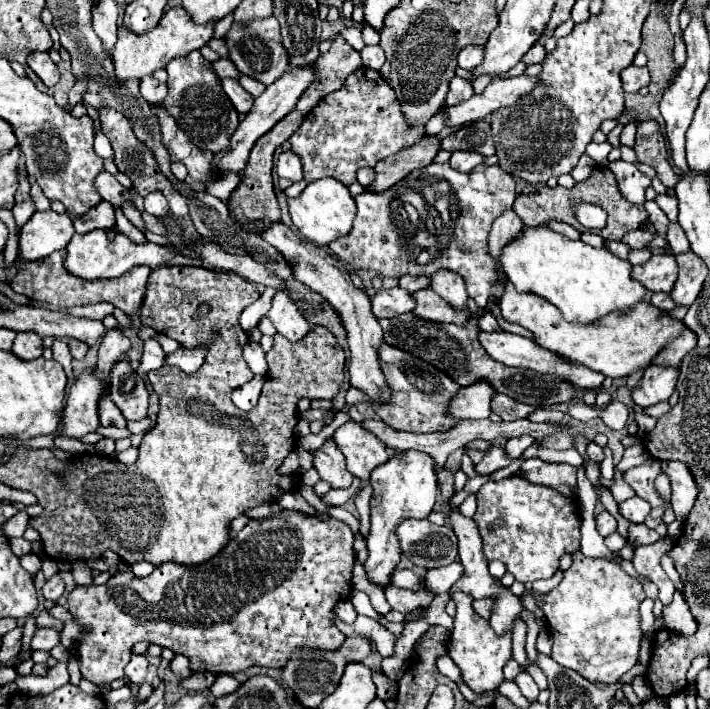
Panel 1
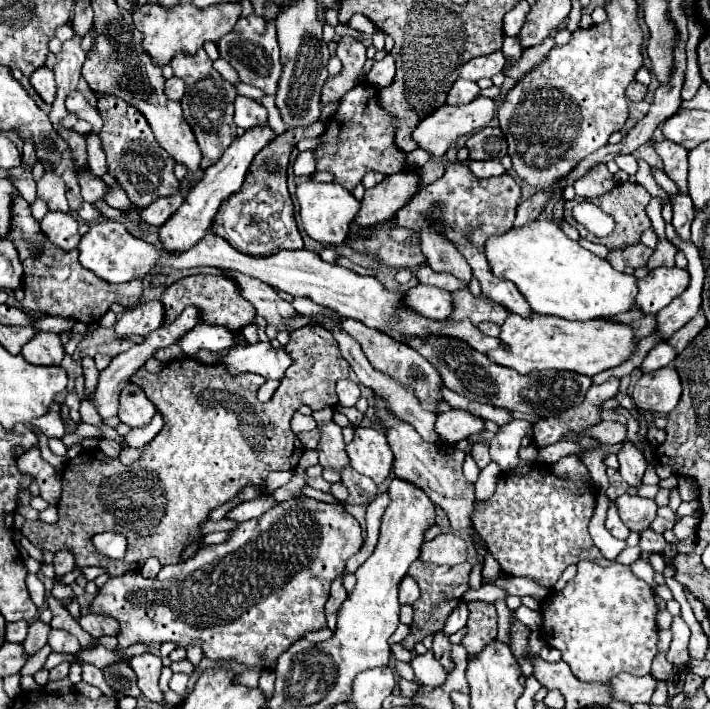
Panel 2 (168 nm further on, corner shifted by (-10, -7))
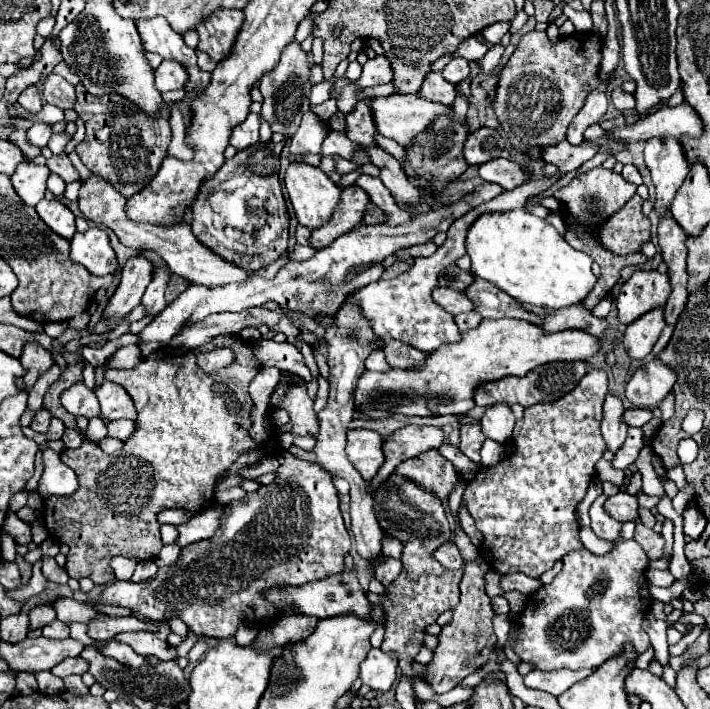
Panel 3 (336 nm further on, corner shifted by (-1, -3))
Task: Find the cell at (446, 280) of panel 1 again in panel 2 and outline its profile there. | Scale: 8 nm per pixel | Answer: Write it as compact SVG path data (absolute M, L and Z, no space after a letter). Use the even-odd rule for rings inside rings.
M432 229L422 231L422 253L426 255L428 265L438 273L450 273L456 279L462 279L466 285L472 281L472 269L466 259Z

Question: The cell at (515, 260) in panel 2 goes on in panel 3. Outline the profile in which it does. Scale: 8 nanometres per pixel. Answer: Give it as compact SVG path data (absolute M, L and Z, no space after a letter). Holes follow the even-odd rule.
M527 209L503 211L503 213L481 213L477 221L469 227L465 237L465 249L471 257L471 273L479 279L485 279L499 289L507 291L519 303L531 303L545 311L555 311L561 307L577 305L583 301L595 285L595 275L591 273L593 259L581 251L575 251L545 219L531 215Z

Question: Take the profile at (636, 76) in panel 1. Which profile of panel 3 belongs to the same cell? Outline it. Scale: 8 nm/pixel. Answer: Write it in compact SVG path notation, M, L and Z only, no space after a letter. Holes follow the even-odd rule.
M615 87L611 91L611 101L613 105L619 109L619 111L627 111L627 109L633 109L635 107L635 97L625 93L621 87Z

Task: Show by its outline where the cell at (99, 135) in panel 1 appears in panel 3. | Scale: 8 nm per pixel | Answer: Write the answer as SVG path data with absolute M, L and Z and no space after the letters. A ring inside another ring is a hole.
M47 75L47 79L43 81L43 91L41 91L43 99L51 105L57 105L61 109L73 109L75 103L75 89L73 85L69 85L61 75Z

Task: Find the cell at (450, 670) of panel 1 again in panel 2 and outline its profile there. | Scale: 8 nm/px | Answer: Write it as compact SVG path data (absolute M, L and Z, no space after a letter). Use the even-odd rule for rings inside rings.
M442 633L434 635L432 651L434 651L436 659L442 663L442 667L450 673L450 671L454 669L454 661L452 661L452 645L450 645L448 637L446 637L446 635L442 635Z

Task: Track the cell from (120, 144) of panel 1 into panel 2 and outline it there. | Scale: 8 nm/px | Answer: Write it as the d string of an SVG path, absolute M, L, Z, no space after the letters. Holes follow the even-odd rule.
M102 95L98 97L98 113L104 121L100 139L106 153L108 173L120 181L130 201L138 209L146 209L152 201L156 201L158 195L168 197L180 191L182 185L174 175L176 161L166 151L162 151L162 147L158 147L150 125L136 107L128 105L124 99L118 99L114 95Z

